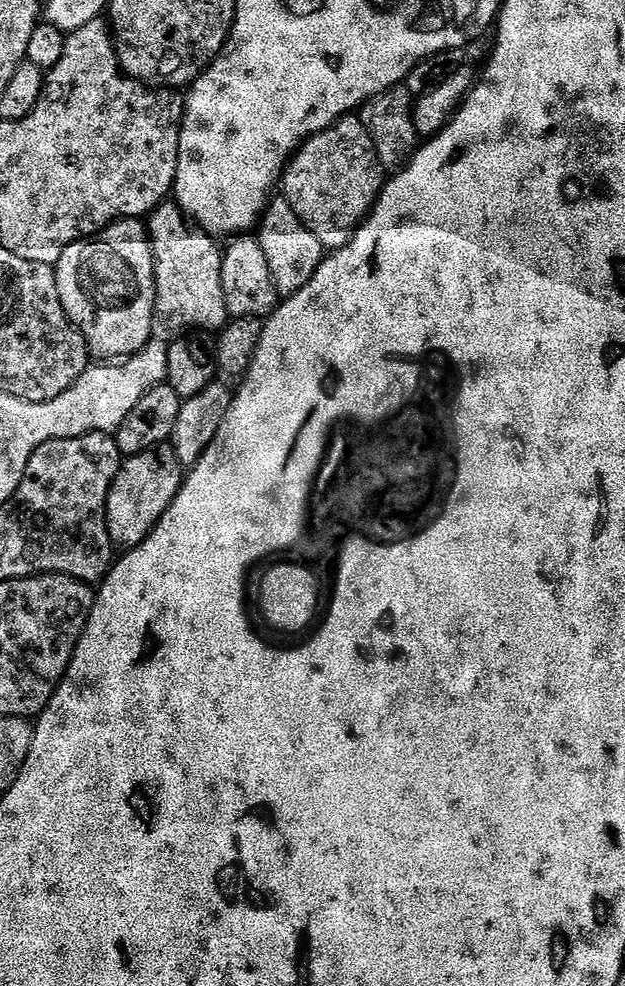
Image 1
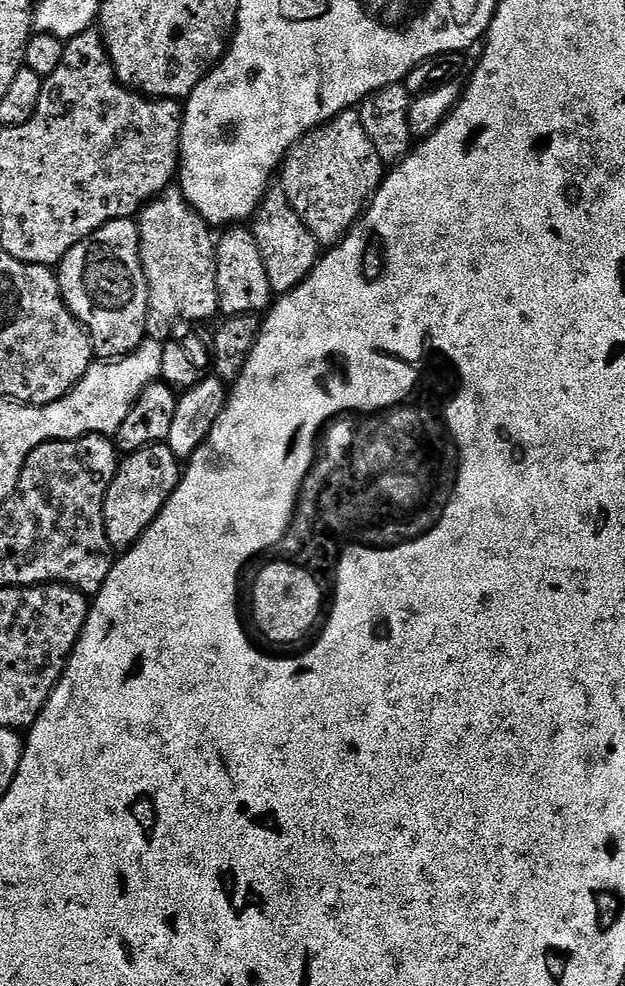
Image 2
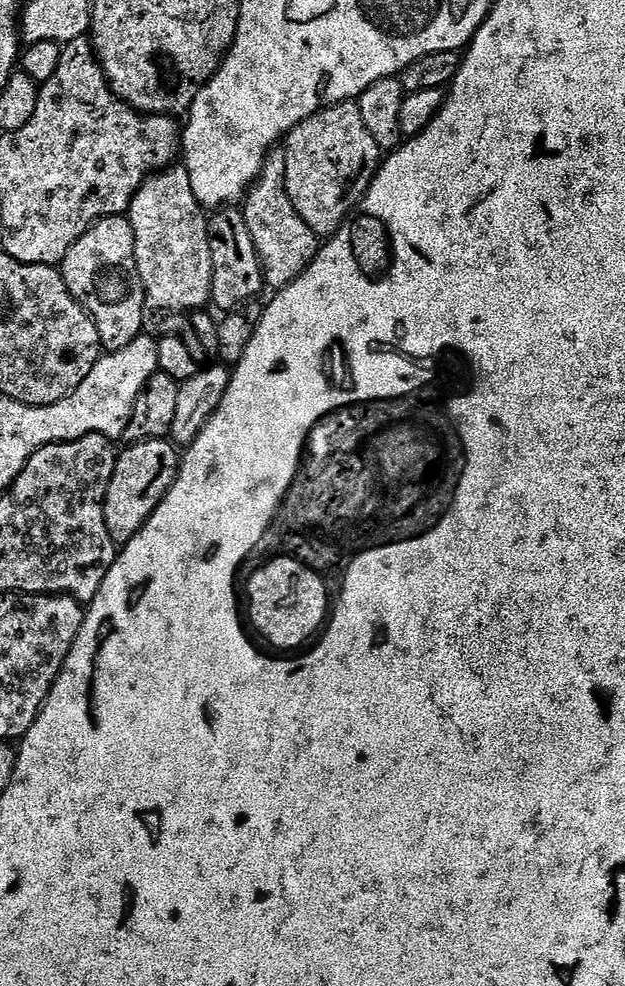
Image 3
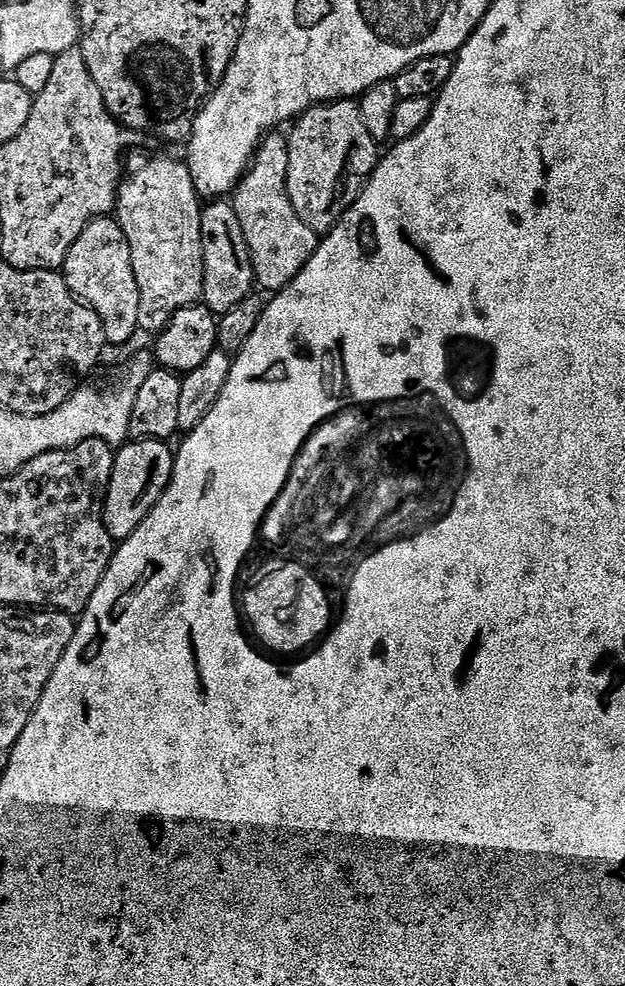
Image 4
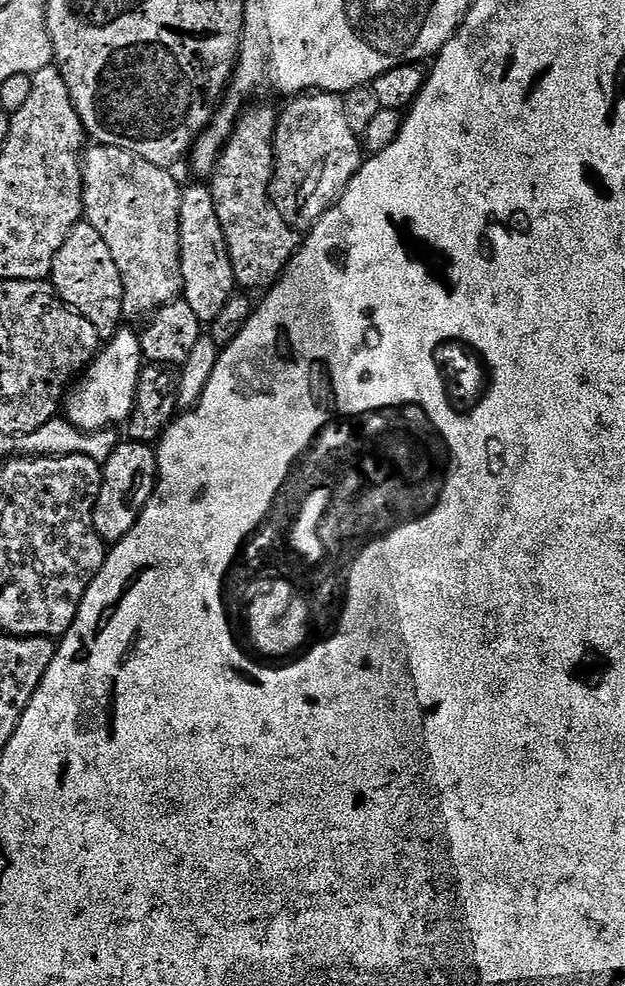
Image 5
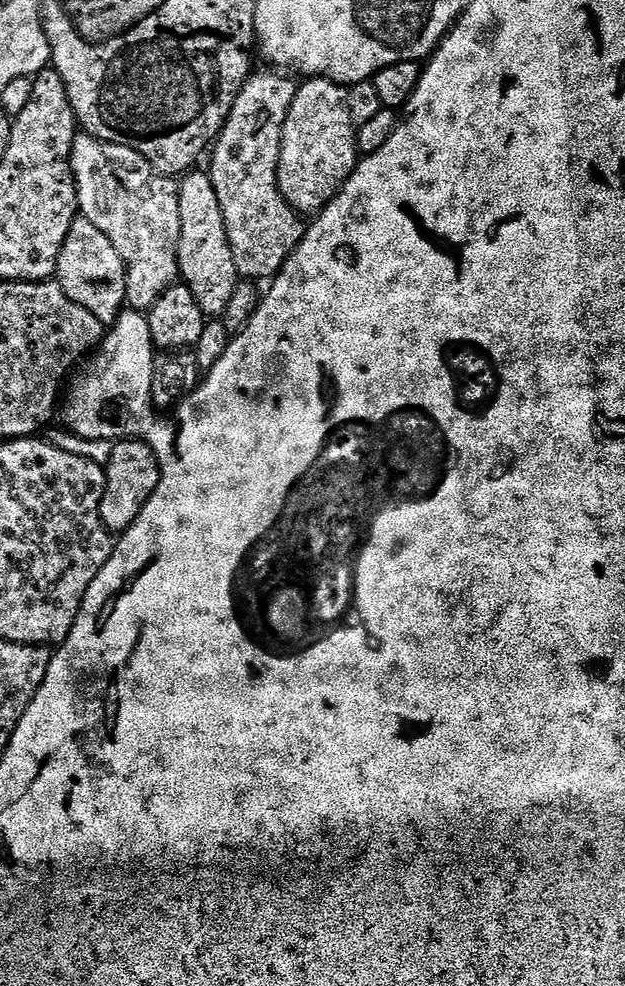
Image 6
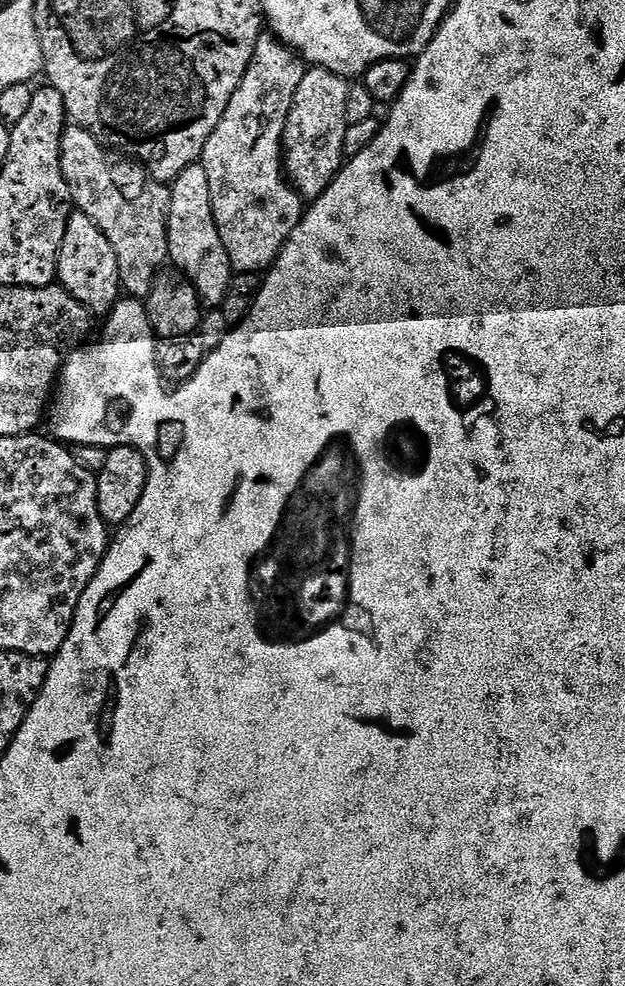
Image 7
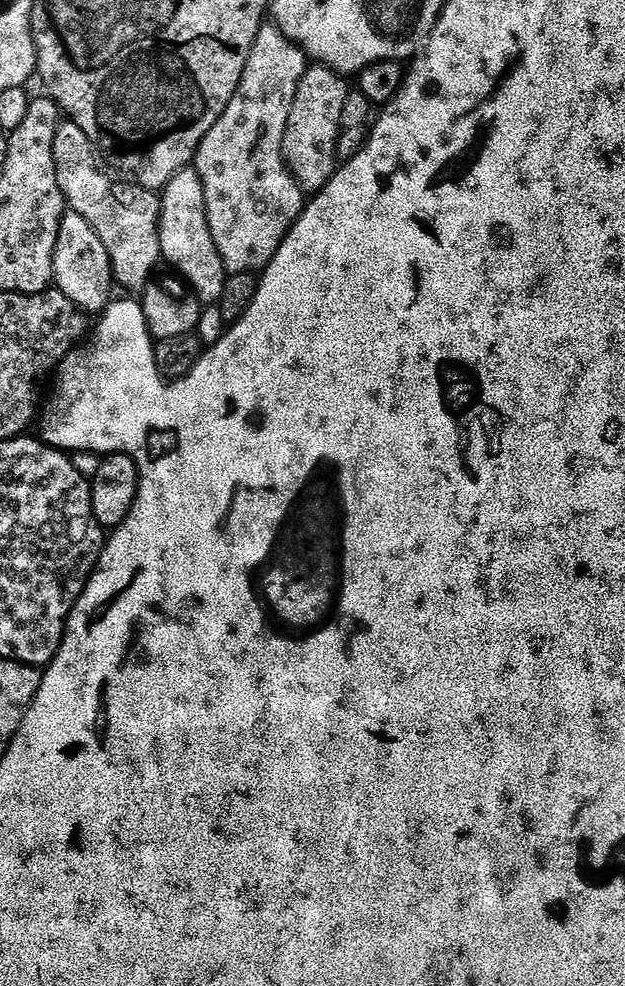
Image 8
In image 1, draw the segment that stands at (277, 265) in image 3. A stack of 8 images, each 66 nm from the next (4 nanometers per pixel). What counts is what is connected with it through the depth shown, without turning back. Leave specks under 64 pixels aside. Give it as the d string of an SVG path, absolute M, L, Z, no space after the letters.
M283 198L273 199L264 209L258 225L258 239L262 254L266 254L266 263L270 265L276 293L282 298L298 294L298 290L305 288L326 255L322 242L318 242L316 235L304 225L298 214L294 214L290 202Z

